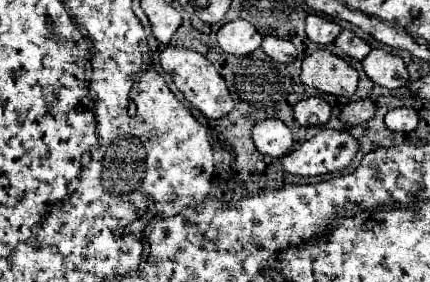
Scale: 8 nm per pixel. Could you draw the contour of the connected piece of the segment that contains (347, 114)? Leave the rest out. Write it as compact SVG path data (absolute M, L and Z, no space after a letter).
M362 98L362 100L356 100L356 102L350 102L344 106L344 110L340 112L340 120L344 124L350 124L350 126L356 126L356 124L364 124L368 122L370 118L374 118L378 106L372 98Z

